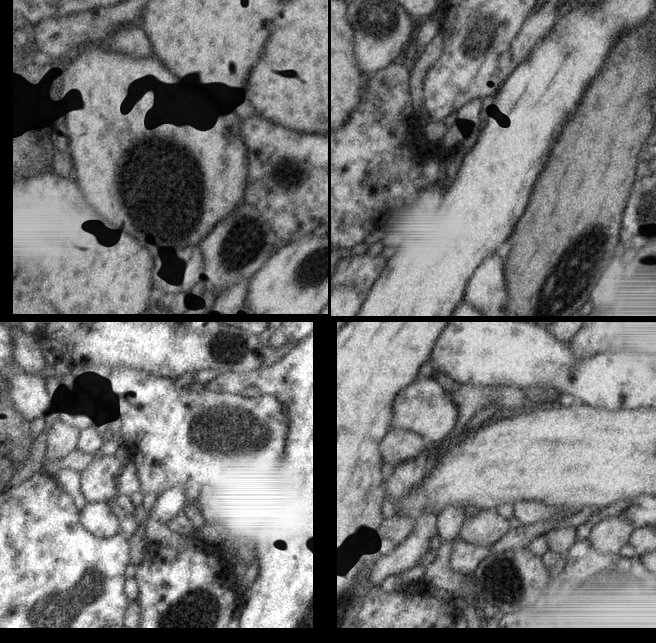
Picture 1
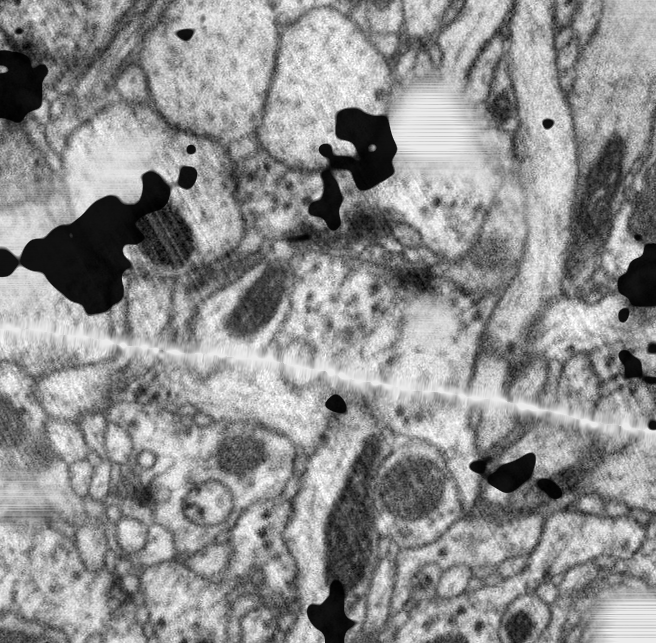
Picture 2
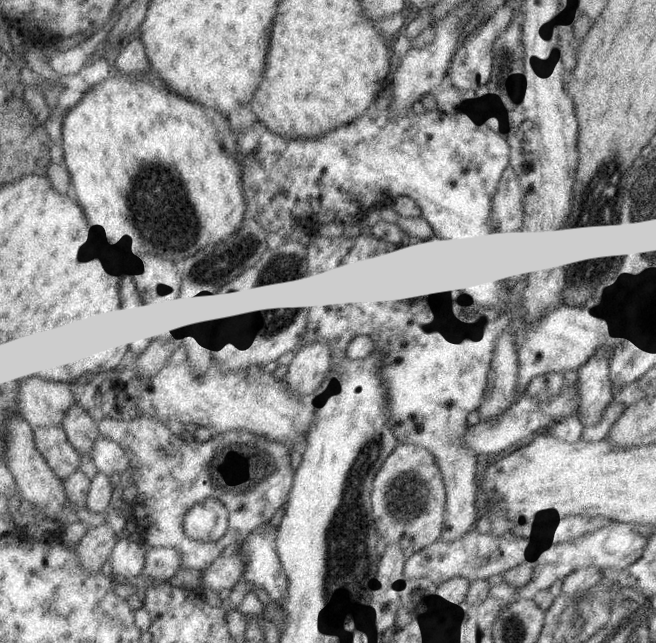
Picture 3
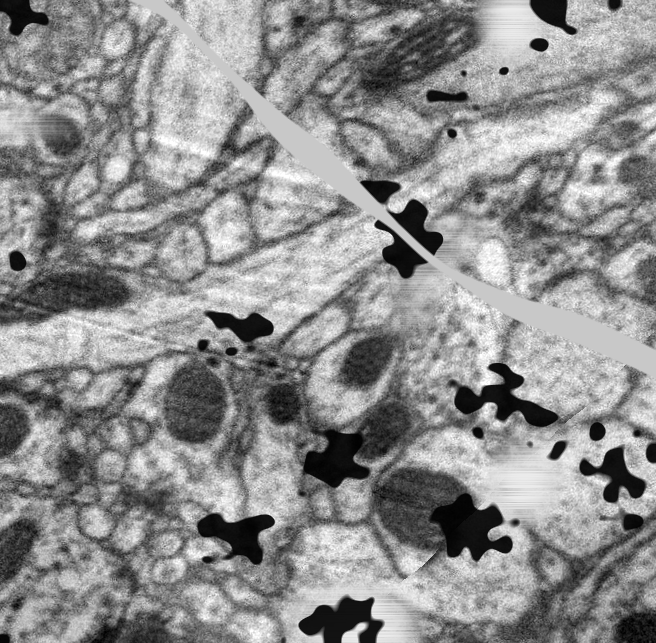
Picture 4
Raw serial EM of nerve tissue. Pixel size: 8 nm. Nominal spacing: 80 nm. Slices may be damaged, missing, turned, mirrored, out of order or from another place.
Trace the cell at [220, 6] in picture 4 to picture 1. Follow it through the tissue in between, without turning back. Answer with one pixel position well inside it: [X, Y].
[578, 456]

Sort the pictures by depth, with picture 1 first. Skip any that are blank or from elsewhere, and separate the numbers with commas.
1, 4, 3, 2

